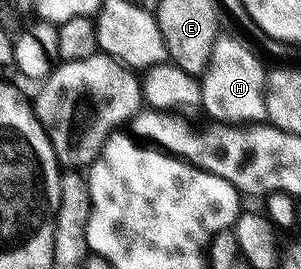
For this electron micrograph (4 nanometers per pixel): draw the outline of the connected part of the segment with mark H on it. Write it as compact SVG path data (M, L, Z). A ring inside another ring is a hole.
M220 34L212 46L212 58L208 58L206 71L200 77L201 111L207 112L210 115L209 119L219 124L245 126L266 120L266 73L268 68L267 65L262 65L261 58L249 48L251 45L241 35L238 36Z

